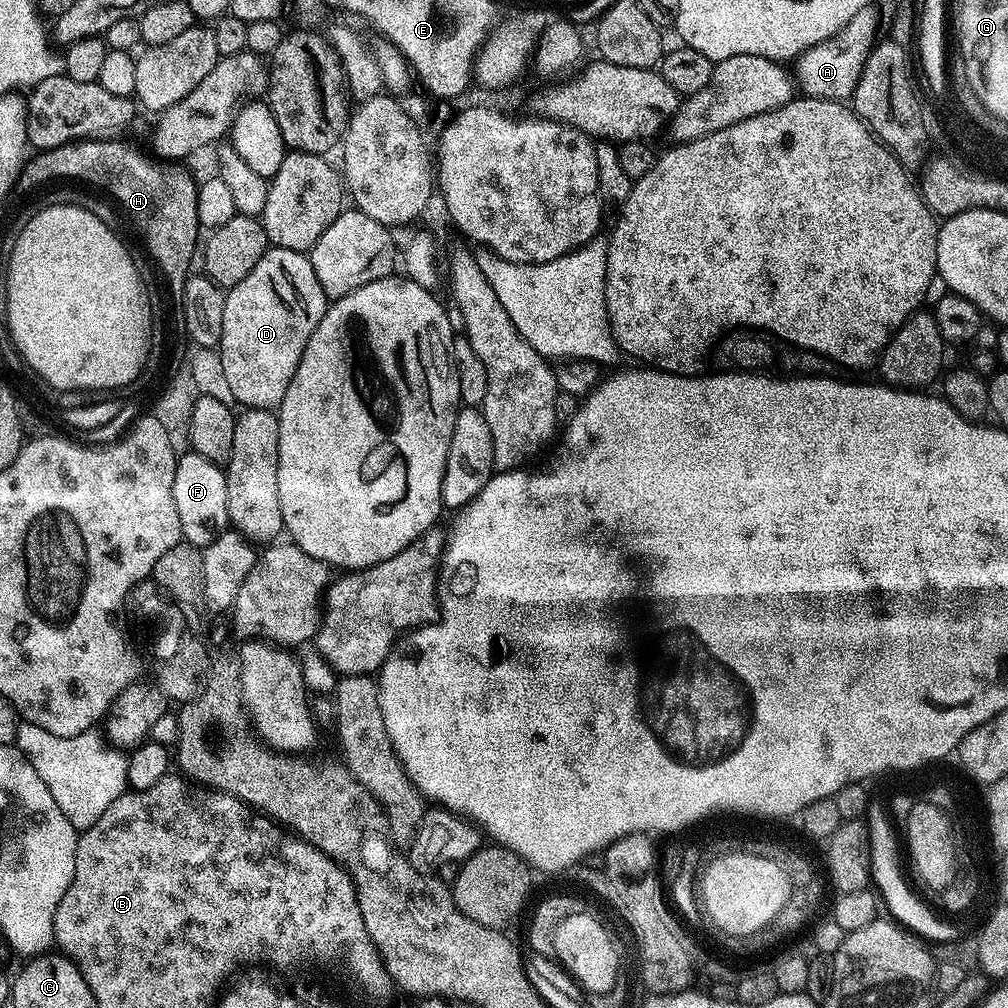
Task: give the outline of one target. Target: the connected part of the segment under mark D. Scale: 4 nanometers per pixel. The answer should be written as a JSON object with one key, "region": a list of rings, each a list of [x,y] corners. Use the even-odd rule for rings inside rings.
{"region":[[[269,247],[258,266],[242,282],[227,289],[219,351],[237,405],[269,410],[279,406],[298,362],[302,362],[306,342],[322,322],[329,303],[311,259],[305,253],[285,248]]]}

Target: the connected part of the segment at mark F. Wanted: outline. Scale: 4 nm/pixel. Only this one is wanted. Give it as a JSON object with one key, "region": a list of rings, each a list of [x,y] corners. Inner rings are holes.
{"region":[[[191,450],[185,452],[185,456],[183,453],[176,461],[174,510],[178,510],[183,543],[203,550],[230,528],[226,506],[226,472],[221,465],[210,462],[210,458],[202,458],[202,454]]]}

